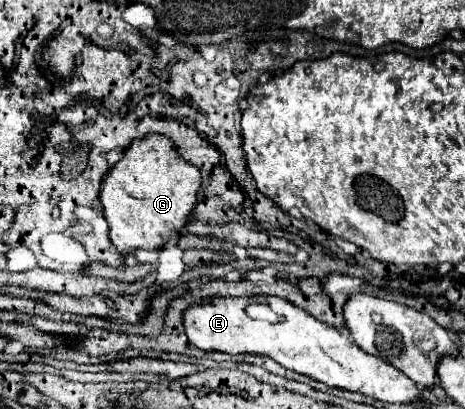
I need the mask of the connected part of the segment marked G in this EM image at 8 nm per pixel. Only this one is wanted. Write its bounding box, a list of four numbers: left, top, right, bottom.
[101,135,201,257]

